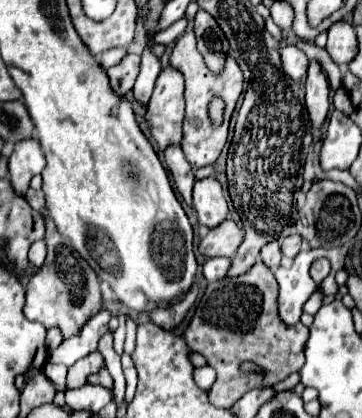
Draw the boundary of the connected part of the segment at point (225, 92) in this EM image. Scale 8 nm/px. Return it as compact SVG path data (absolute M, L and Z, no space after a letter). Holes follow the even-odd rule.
M186 31L182 37L178 37L174 49L172 49L172 57L170 57L170 65L174 65L176 69L180 69L184 73L186 79L186 89L184 89L184 99L186 99L186 117L182 123L182 131L184 131L184 139L180 141L180 147L184 151L184 157L188 159L188 163L194 169L200 169L204 165L212 165L222 147L228 141L228 123L230 123L230 115L234 111L234 105L242 93L242 85L244 85L244 77L242 71L238 67L238 63L228 55L224 69L220 73L212 73L206 63L204 57L200 55L200 51L196 49L196 35L192 31ZM214 97L220 97L224 101L224 121L220 125L214 125L210 121L208 115L208 105Z

